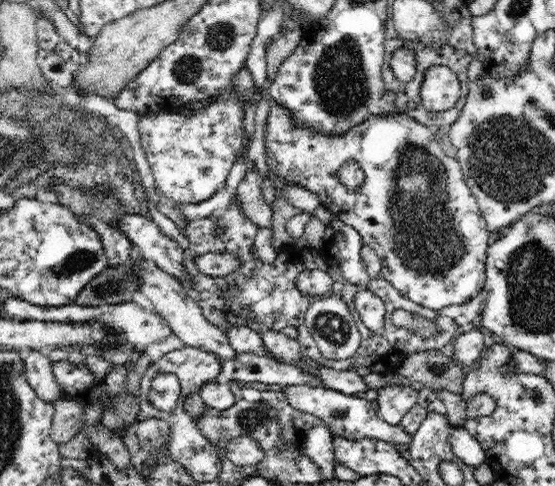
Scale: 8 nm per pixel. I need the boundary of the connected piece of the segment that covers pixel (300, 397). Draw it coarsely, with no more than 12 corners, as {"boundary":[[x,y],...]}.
{"boundary":[[287,385],[293,408],[337,437],[391,445],[412,435],[378,415],[374,402],[341,391]]}

